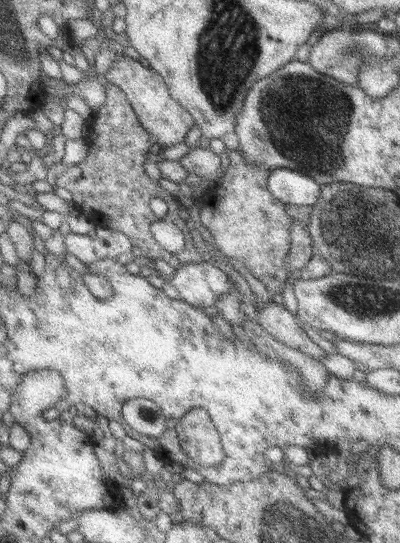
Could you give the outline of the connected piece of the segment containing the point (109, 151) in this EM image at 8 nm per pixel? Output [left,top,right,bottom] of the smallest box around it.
[55,83,202,270]

